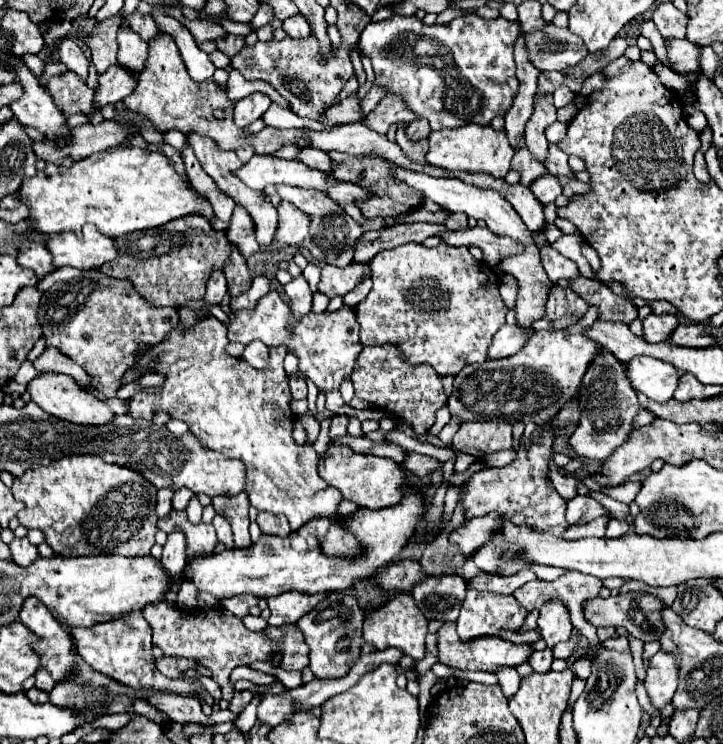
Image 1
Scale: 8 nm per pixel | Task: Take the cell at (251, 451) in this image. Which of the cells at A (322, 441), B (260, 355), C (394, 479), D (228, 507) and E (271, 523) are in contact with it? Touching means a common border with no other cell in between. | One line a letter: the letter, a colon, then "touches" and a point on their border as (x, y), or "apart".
A: touches (316, 451)
B: touches (253, 366)
C: touches (326, 481)
D: touches (247, 497)
E: touches (279, 513)

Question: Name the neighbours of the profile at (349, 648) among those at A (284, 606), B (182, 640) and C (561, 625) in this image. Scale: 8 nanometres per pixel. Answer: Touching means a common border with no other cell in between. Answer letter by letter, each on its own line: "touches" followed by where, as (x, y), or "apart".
A: touches (310, 609)
B: touches (305, 642)
C: apart

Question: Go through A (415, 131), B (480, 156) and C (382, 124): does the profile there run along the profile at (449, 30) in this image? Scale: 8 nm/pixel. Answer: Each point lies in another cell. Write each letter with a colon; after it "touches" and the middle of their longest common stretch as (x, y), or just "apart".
A: touches (426, 120)
B: touches (461, 126)
C: touches (402, 103)

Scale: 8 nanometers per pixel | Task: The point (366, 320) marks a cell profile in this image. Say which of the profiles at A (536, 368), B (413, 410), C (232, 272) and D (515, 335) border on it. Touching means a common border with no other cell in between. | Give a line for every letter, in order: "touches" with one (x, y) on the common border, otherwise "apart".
A: touches (469, 364)
B: touches (403, 356)
C: apart
D: touches (491, 340)

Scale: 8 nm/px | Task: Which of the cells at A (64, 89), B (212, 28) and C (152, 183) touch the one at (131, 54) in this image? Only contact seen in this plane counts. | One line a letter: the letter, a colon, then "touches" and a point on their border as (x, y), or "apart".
A: apart
B: apart
C: apart

